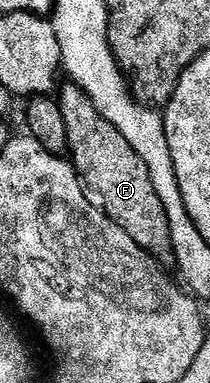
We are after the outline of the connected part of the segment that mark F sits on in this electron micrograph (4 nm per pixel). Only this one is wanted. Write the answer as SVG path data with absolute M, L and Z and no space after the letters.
M71 84L63 86L59 87L58 101L62 117L66 119L68 154L81 182L93 195L96 193L100 197L99 209L108 215L111 222L118 224L134 244L157 260L171 259L172 237L166 212L162 208L162 200L158 200L158 192L154 192L154 180L150 180L150 172L142 156L138 156L138 152L130 148L126 136L122 136L122 132L118 132L114 124L94 108L82 88Z

